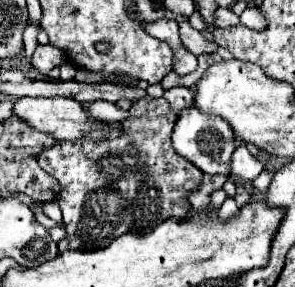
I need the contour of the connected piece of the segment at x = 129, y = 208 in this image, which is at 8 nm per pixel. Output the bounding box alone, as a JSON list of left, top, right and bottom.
[40,98,202,252]

